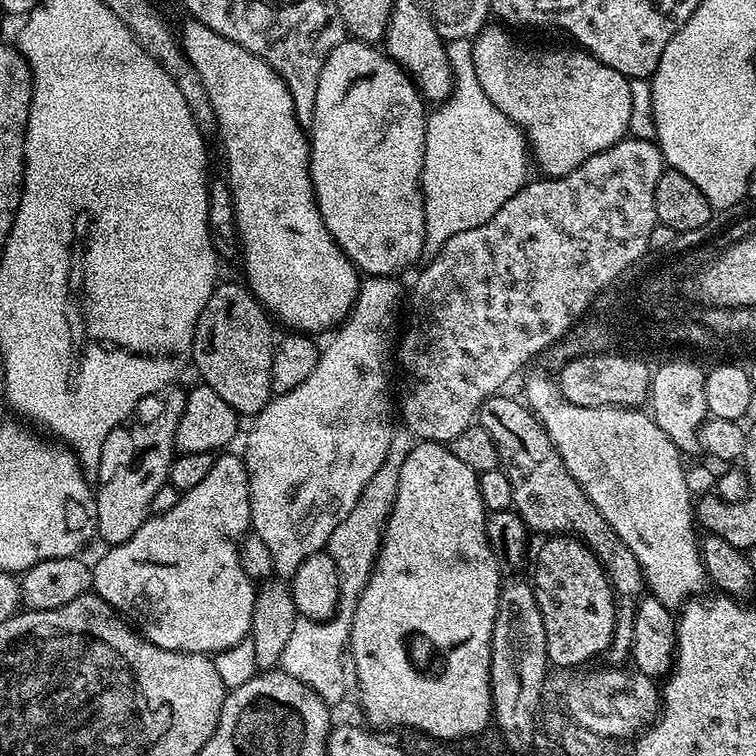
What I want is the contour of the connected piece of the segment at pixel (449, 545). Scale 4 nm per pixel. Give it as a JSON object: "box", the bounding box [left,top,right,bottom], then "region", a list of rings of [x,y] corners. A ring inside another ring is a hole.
{"box":[347,440,502,742],"region":[[[425,440],[416,442],[409,447],[405,455],[405,461],[402,462],[401,477],[398,478],[398,488],[396,498],[392,503],[391,511],[388,513],[387,521],[383,526],[382,539],[380,541],[379,552],[376,554],[375,564],[372,565],[372,570],[368,576],[363,589],[361,589],[356,599],[356,607],[353,610],[352,628],[349,630],[347,647],[352,652],[352,664],[356,667],[356,684],[360,687],[360,700],[364,703],[364,716],[369,720],[367,723],[373,729],[376,728],[402,728],[401,730],[415,730],[426,735],[435,736],[440,742],[448,742],[445,740],[456,740],[452,742],[460,742],[463,736],[476,736],[483,730],[487,724],[493,723],[493,703],[492,691],[494,680],[492,680],[492,636],[496,632],[496,615],[499,613],[500,589],[502,585],[502,577],[500,578],[500,568],[502,569],[501,561],[498,559],[498,554],[492,549],[492,543],[488,541],[486,534],[486,522],[488,521],[489,511],[485,508],[482,502],[482,494],[480,493],[480,477],[474,470],[470,470],[470,466],[466,466],[466,462],[462,462],[462,458],[458,458],[452,453],[451,447],[443,444],[438,444],[434,440]]]}

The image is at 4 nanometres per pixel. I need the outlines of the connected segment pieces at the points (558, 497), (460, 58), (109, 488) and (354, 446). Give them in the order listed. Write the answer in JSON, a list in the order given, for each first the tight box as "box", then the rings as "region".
[{"box":[478,394,646,665],"region":[[[497,394],[482,402],[478,423],[486,430],[486,434],[490,434],[490,438],[494,438],[498,446],[501,465],[506,478],[510,478],[515,511],[519,512],[529,529],[537,529],[544,532],[543,534],[564,534],[572,531],[583,539],[599,558],[616,599],[616,629],[606,656],[607,659],[612,659],[609,661],[613,665],[623,665],[623,660],[627,661],[632,655],[637,606],[646,592],[640,563],[578,486],[577,480],[567,470],[532,409],[519,399],[516,401],[514,397],[504,395]]]},{"box":[420,39,530,256],"region":[[[468,39],[447,41],[445,47],[451,62],[453,89],[428,119],[420,186],[424,200],[424,252],[430,256],[440,252],[441,246],[454,235],[488,222],[529,179],[530,152],[525,133],[506,118],[482,90],[474,70],[472,45],[473,41]]]},{"box":[94,410,177,545],"region":[[[170,410],[156,420],[146,422],[144,428],[134,430],[131,422],[125,423],[124,462],[118,462],[118,428],[106,434],[106,442],[102,442],[100,467],[95,469],[94,476],[100,479],[100,488],[95,489],[96,497],[96,530],[99,539],[105,540],[105,545],[126,542],[142,526],[152,512],[154,493],[163,484],[168,483],[168,471],[174,459],[176,446],[177,413]]]},{"box":[242,276,406,669],"region":[[[390,276],[367,277],[360,285],[360,293],[356,296],[350,319],[335,333],[337,336],[328,345],[323,345],[318,366],[314,366],[310,378],[306,378],[302,386],[294,386],[294,390],[273,395],[251,421],[253,424],[248,432],[248,445],[242,451],[244,465],[248,467],[248,505],[252,519],[250,528],[255,536],[262,538],[271,571],[277,572],[284,579],[269,579],[269,584],[265,588],[261,587],[256,594],[250,639],[254,646],[257,669],[275,669],[293,633],[298,613],[289,584],[292,575],[303,560],[310,558],[310,554],[327,549],[330,534],[353,510],[363,488],[382,466],[391,448],[394,426],[388,363],[394,360],[392,331],[396,328],[400,295],[406,292],[406,288],[398,281],[397,277]]]}]

